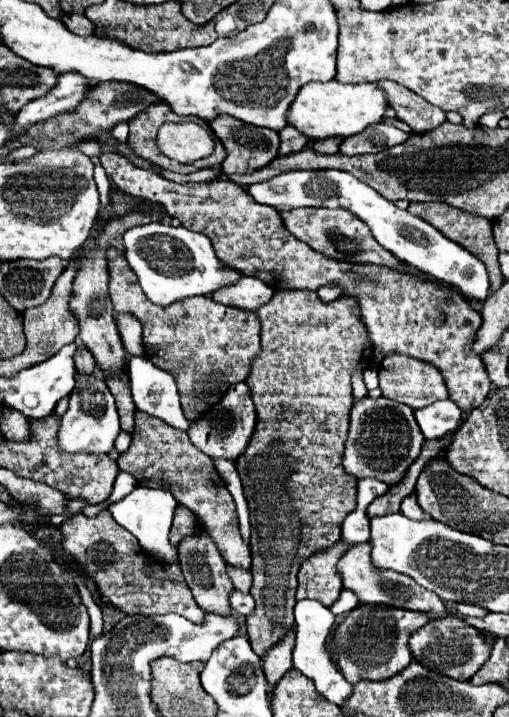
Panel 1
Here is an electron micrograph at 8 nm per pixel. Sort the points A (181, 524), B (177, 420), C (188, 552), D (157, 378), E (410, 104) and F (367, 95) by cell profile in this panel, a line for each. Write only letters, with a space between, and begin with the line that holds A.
A
B D
C
E
F

